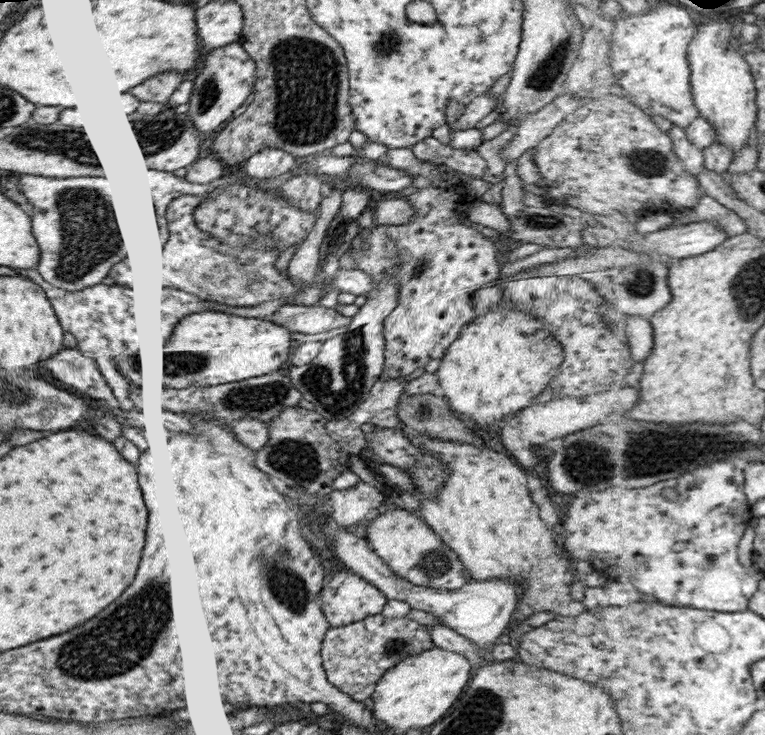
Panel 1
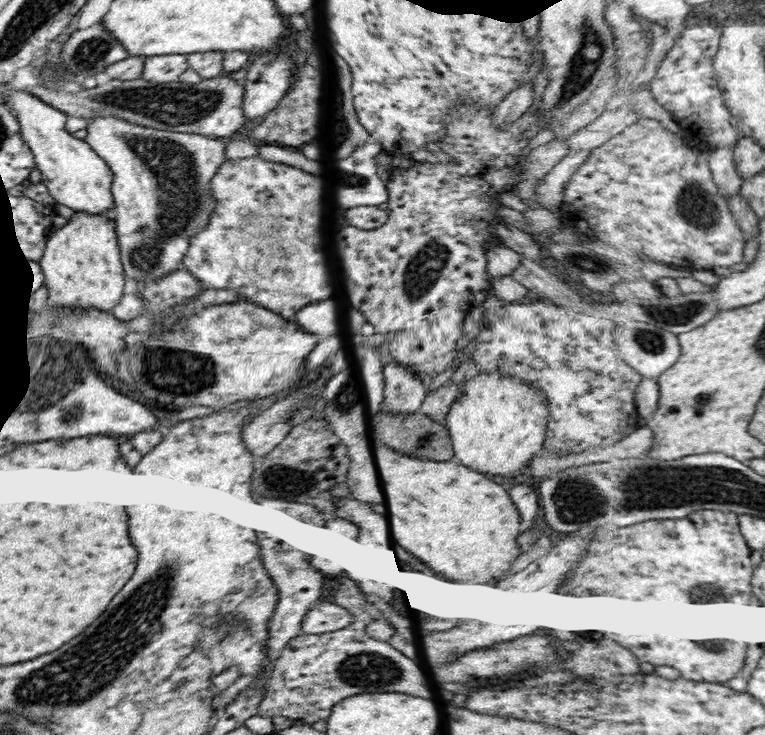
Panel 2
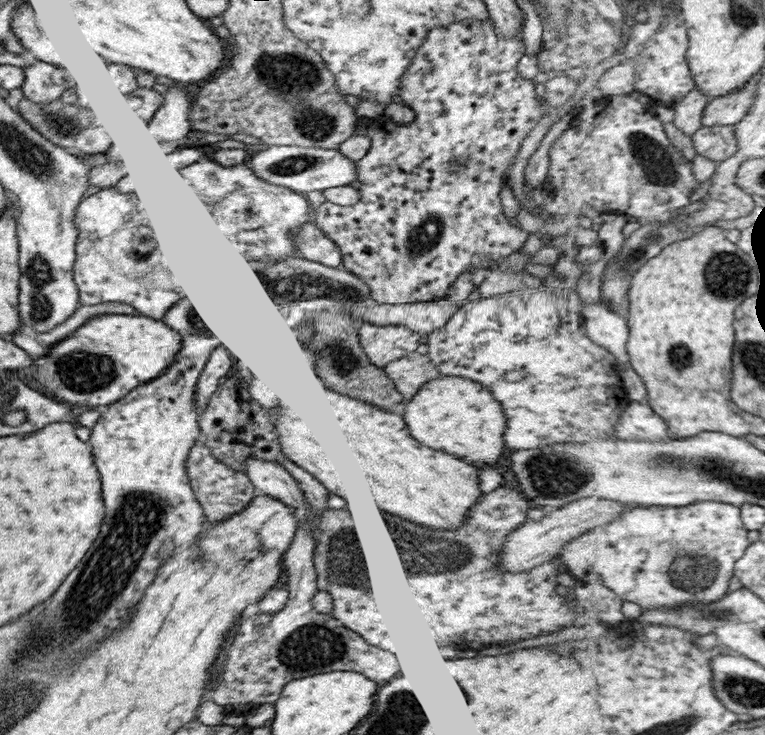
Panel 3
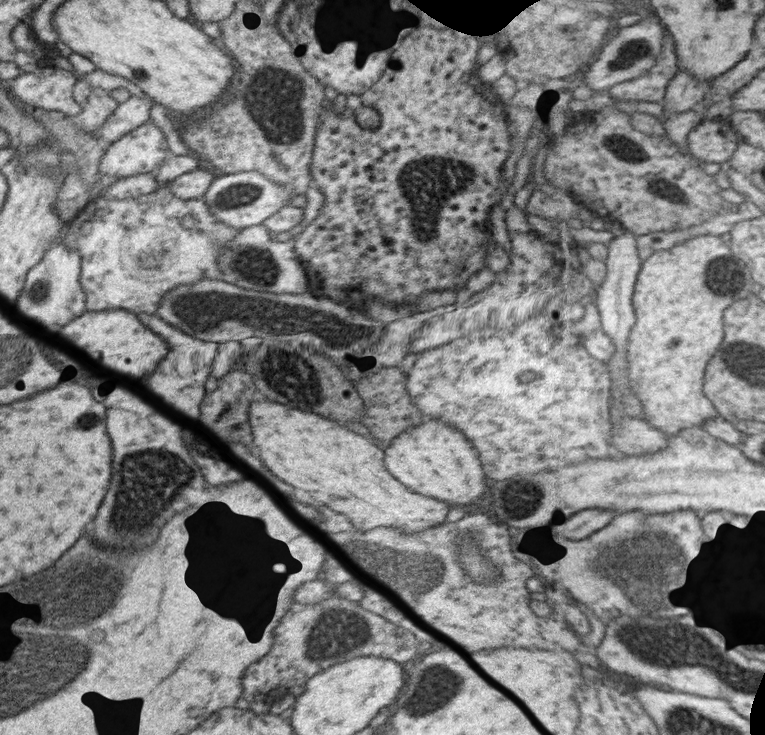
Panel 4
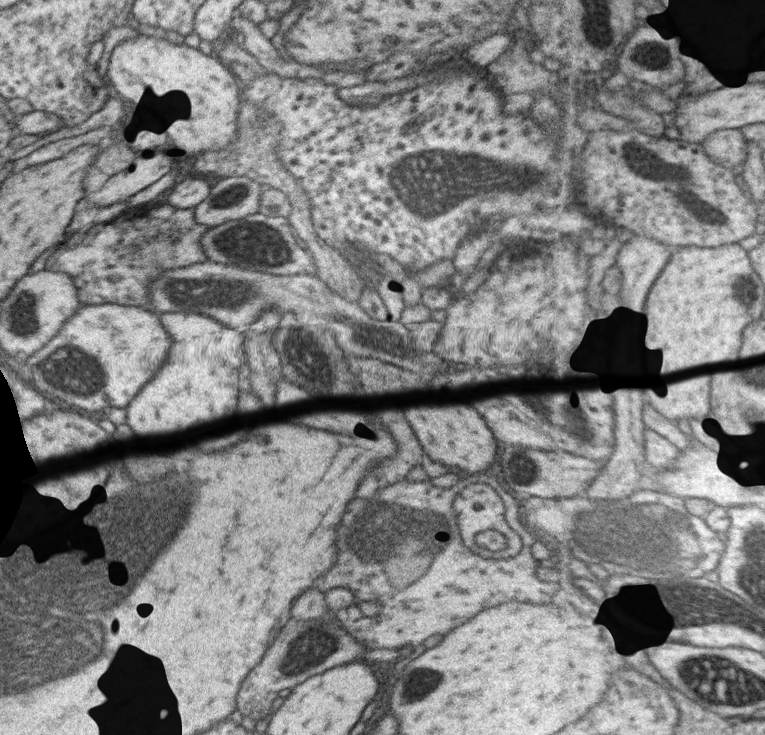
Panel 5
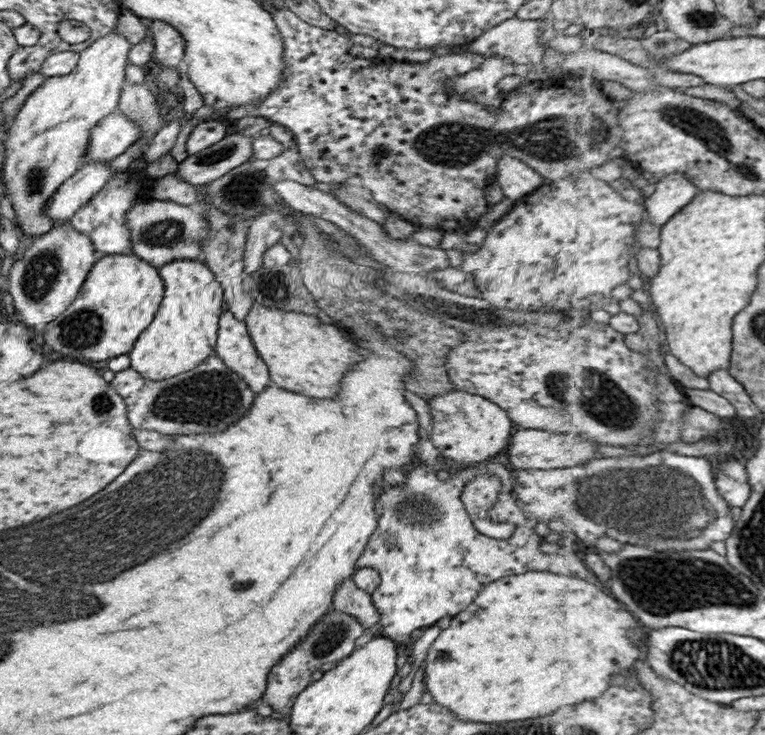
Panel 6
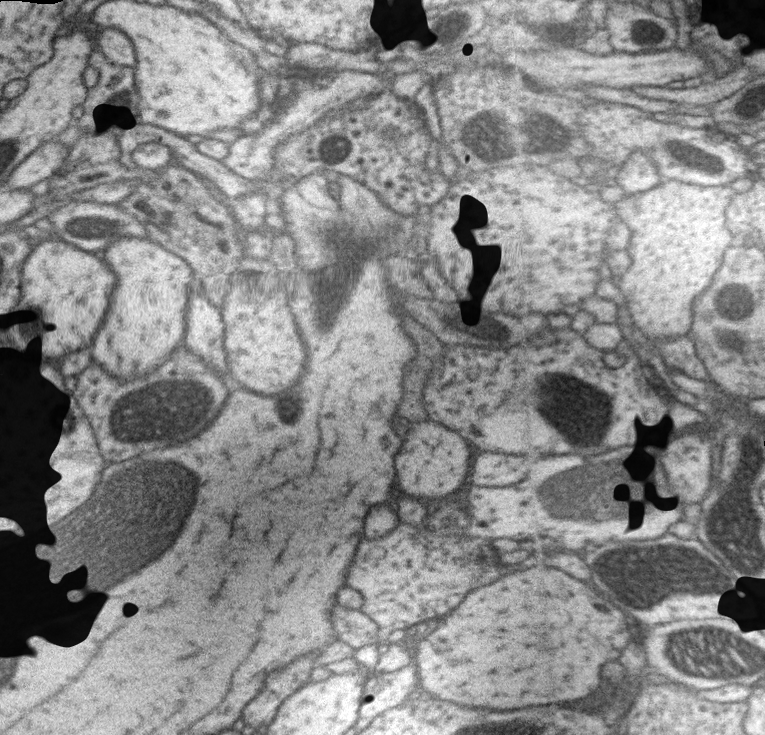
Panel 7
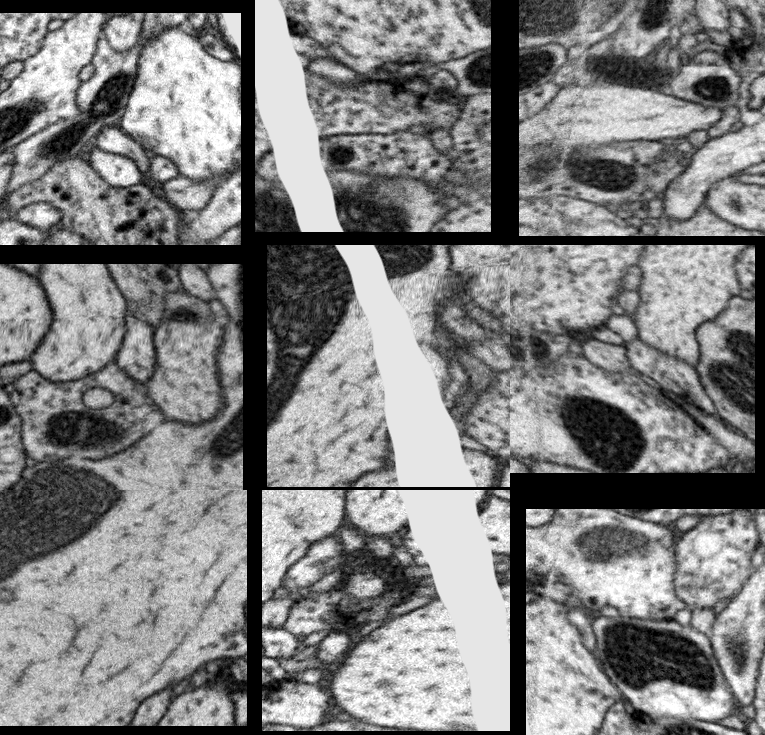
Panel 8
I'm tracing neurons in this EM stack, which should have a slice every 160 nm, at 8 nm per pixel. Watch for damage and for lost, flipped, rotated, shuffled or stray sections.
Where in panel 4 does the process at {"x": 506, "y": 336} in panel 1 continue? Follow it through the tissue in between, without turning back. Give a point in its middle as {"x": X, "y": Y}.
{"x": 429, "y": 460}

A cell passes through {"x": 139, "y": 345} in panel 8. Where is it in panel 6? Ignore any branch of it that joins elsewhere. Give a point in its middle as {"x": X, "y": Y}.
{"x": 233, "y": 344}

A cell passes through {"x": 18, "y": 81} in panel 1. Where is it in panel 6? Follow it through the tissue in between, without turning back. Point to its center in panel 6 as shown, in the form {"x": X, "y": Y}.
{"x": 234, "y": 56}

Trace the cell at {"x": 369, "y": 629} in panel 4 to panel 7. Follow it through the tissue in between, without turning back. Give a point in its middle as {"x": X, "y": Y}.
{"x": 278, "y": 686}

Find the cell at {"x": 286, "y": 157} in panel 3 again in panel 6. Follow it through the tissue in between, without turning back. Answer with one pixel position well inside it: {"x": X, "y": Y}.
{"x": 217, "y": 160}

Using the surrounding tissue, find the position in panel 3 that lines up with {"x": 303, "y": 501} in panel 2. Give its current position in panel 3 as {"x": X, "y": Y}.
{"x": 240, "y": 483}

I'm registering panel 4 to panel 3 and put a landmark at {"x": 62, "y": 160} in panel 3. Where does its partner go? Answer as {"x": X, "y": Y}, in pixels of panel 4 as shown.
{"x": 75, "y": 154}

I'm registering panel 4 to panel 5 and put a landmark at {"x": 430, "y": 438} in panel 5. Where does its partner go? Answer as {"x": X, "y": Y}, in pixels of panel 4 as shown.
{"x": 418, "y": 488}

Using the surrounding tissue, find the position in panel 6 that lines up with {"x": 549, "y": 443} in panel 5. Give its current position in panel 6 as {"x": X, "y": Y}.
{"x": 563, "y": 418}

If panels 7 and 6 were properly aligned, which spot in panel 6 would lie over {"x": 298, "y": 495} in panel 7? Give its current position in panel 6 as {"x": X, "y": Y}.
{"x": 332, "y": 475}

